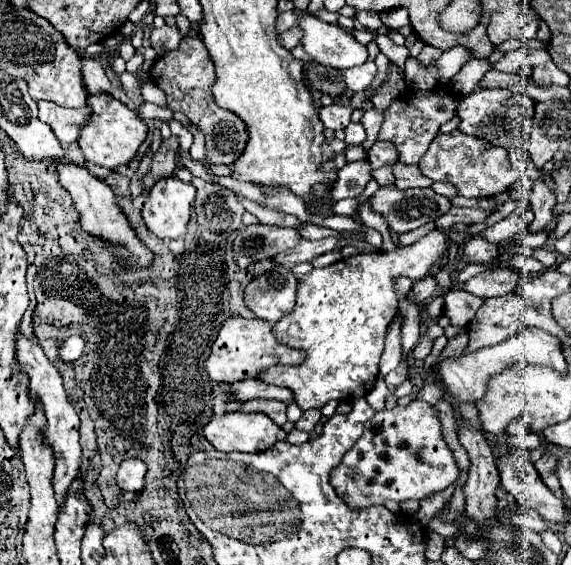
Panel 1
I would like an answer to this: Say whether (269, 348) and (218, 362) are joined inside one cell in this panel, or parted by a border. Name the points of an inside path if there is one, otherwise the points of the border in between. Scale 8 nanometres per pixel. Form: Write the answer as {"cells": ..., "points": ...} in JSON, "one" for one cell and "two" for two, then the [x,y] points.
{"cells":"one","points":[[249,350]]}

